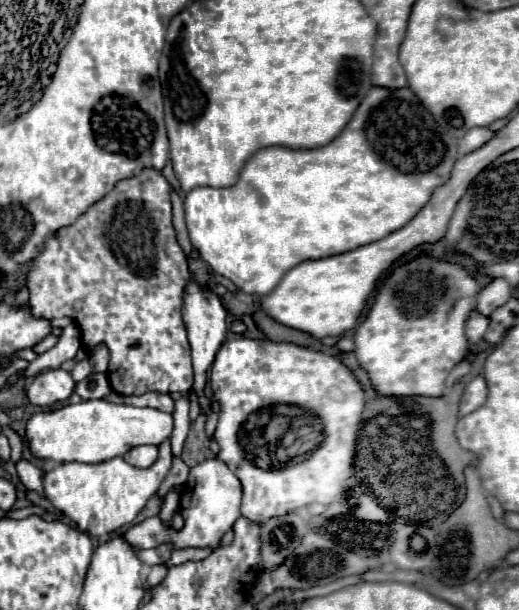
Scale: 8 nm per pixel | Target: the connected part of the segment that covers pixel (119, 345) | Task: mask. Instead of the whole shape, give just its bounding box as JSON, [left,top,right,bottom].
[26,169,192,395]

